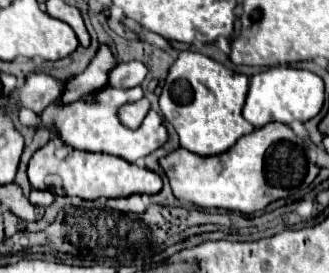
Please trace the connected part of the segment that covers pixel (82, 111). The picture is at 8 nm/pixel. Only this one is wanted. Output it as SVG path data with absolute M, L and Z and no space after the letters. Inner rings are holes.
M103 87L93 95L93 101L75 101L75 103L53 103L51 107L45 107L41 115L31 115L29 125L41 129L49 127L57 137L65 143L71 145L73 149L83 149L83 151L95 151L95 153L109 153L115 157L121 157L125 161L137 161L149 155L151 151L159 149L167 141L167 131L163 127L161 115L155 111L149 111L143 119L143 123L137 129L129 129L119 121L119 107L125 103L133 103L143 97L141 87L133 87L129 91L125 89L113 89L113 87Z

